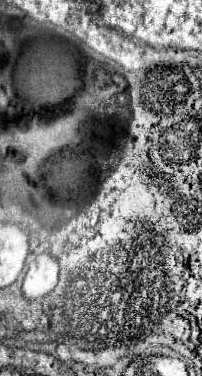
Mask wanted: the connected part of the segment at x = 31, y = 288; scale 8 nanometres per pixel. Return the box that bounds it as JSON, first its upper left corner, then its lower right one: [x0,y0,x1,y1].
[22,255,58,301]

